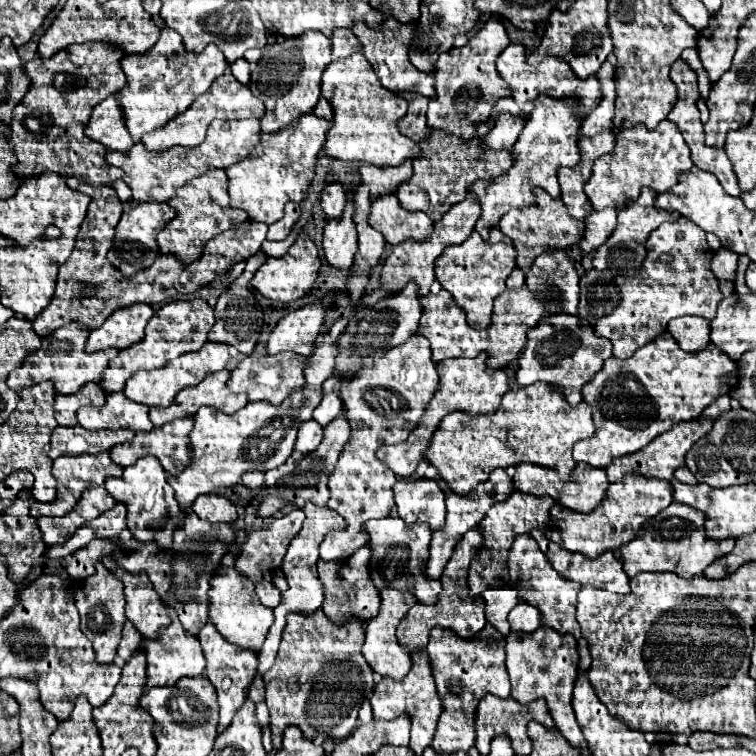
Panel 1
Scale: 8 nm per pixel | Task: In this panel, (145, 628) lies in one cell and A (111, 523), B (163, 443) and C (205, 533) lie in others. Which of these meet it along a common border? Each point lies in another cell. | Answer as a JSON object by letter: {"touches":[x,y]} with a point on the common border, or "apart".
{"A":"apart","B":"apart","C":{"touches":[149,581]}}

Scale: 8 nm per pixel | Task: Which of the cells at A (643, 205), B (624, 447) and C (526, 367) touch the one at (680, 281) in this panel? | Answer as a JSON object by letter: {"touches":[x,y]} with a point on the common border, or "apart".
{"A":{"touches":[647,249]},"B":{"touches":[639,348]},"C":{"touches":[608,340]}}

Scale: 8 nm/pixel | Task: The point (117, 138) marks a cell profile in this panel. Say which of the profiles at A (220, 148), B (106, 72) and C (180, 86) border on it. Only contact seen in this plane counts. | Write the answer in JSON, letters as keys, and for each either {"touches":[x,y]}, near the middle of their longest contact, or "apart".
{"A":{"touches":[121,149]},"B":{"touches":[89,120]},"C":{"touches":[124,119]}}

